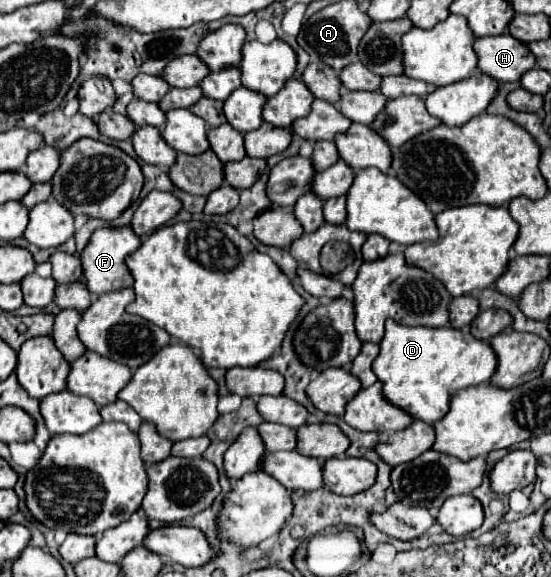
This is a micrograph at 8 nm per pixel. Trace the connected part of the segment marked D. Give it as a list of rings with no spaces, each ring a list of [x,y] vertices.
[[[387,321],[385,337],[379,345],[381,351],[373,363],[373,371],[383,383],[383,395],[425,423],[443,419],[455,391],[487,383],[497,369],[493,347],[475,339],[469,331],[463,333],[463,329],[455,327],[405,327]]]

